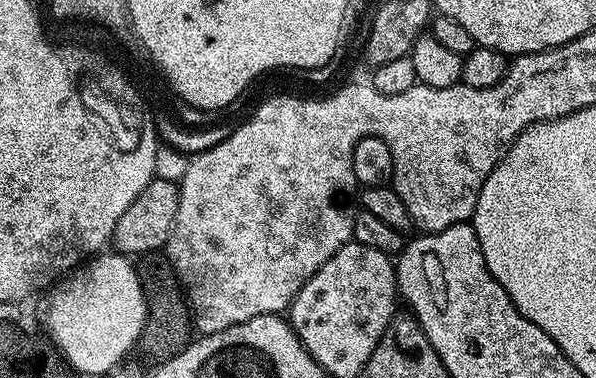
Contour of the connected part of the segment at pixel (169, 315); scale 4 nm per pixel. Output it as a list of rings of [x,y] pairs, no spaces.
[[[155,252],[141,255],[140,266],[145,273],[146,270],[150,273],[144,278],[145,289],[149,291],[150,295],[140,346],[143,346],[152,357],[158,358],[157,360],[165,360],[184,352],[184,348],[189,346],[195,337],[196,331],[190,312],[190,303],[187,302],[182,283],[178,281],[177,277],[170,272],[165,274],[165,270],[171,269],[170,260],[165,253]]]

